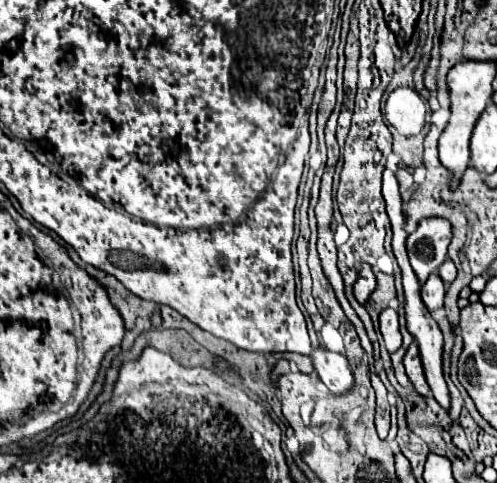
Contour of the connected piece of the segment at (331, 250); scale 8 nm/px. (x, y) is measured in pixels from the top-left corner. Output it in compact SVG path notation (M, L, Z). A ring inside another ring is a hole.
M319 232L317 250L319 250L321 264L323 264L323 272L329 278L337 298L345 296L345 292L343 292L343 278L341 278L339 268L337 268L337 246L333 242L333 232Z

